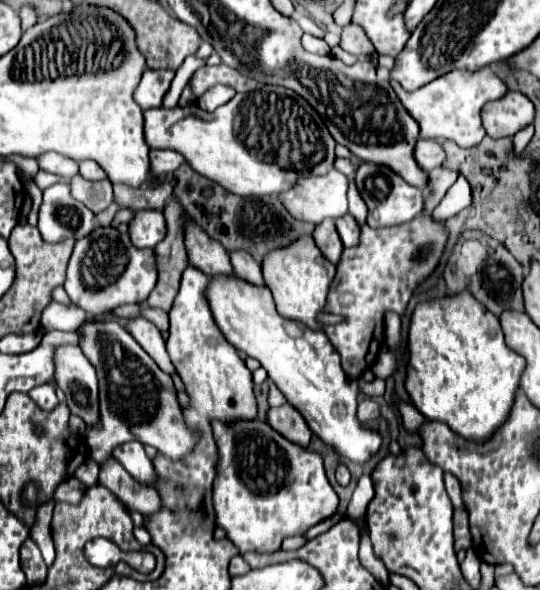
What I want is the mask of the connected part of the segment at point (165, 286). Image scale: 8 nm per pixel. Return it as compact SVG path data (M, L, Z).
M171 197L165 205L165 221L167 221L167 237L153 249L157 257L157 285L153 293L145 299L147 307L157 307L169 313L173 307L173 299L179 291L181 273L187 267L187 253L183 245L183 223L185 213L177 197Z

